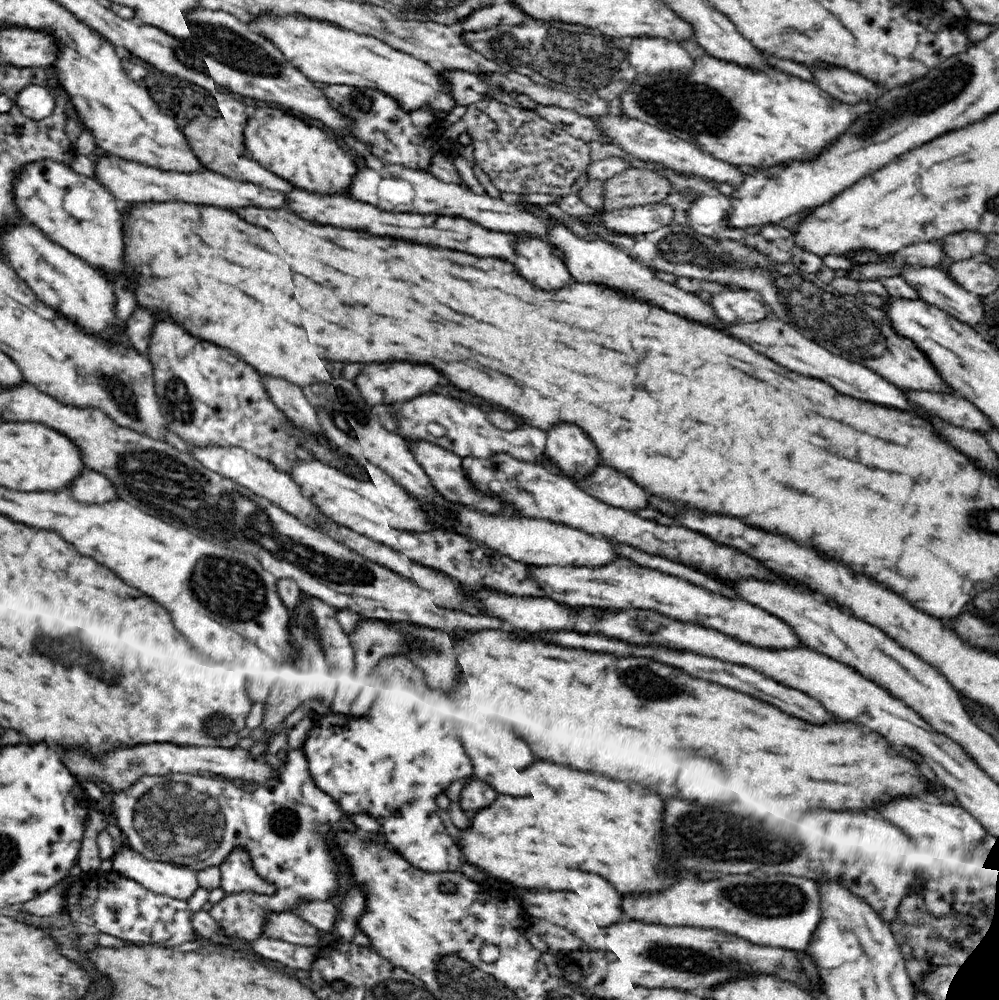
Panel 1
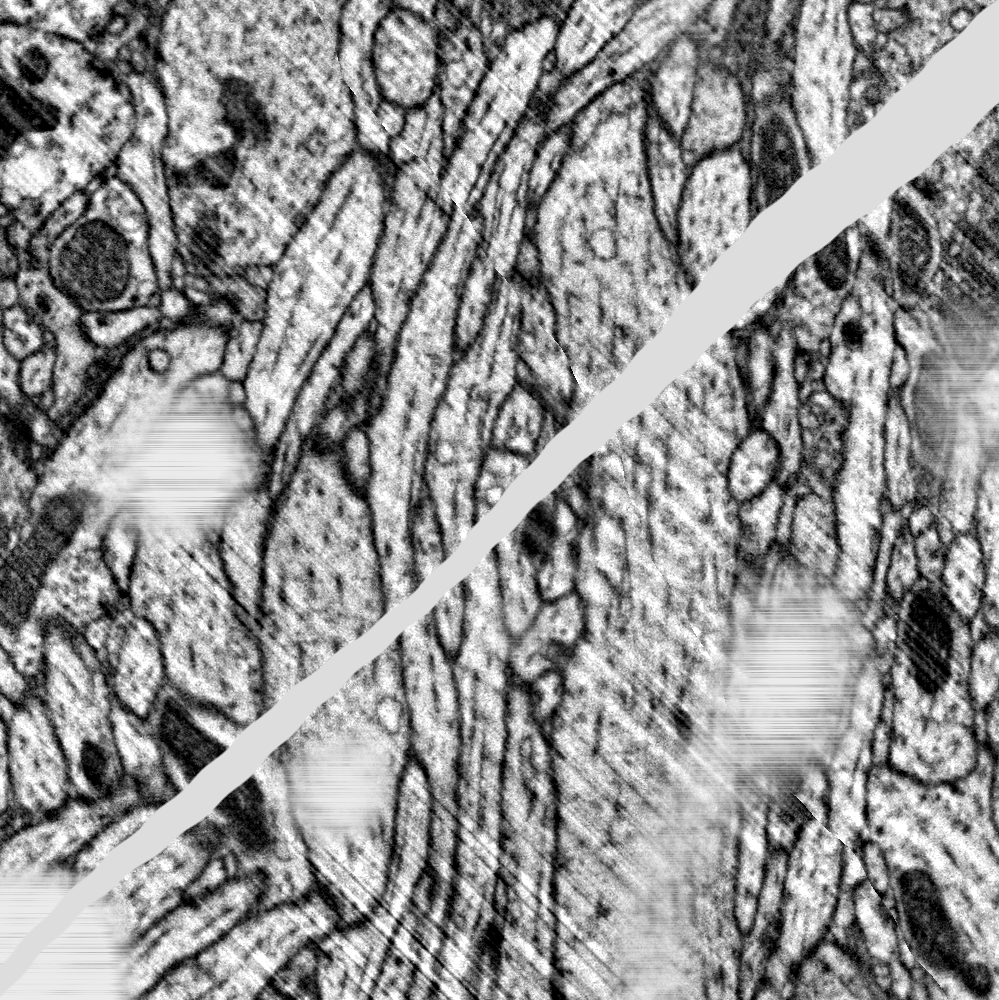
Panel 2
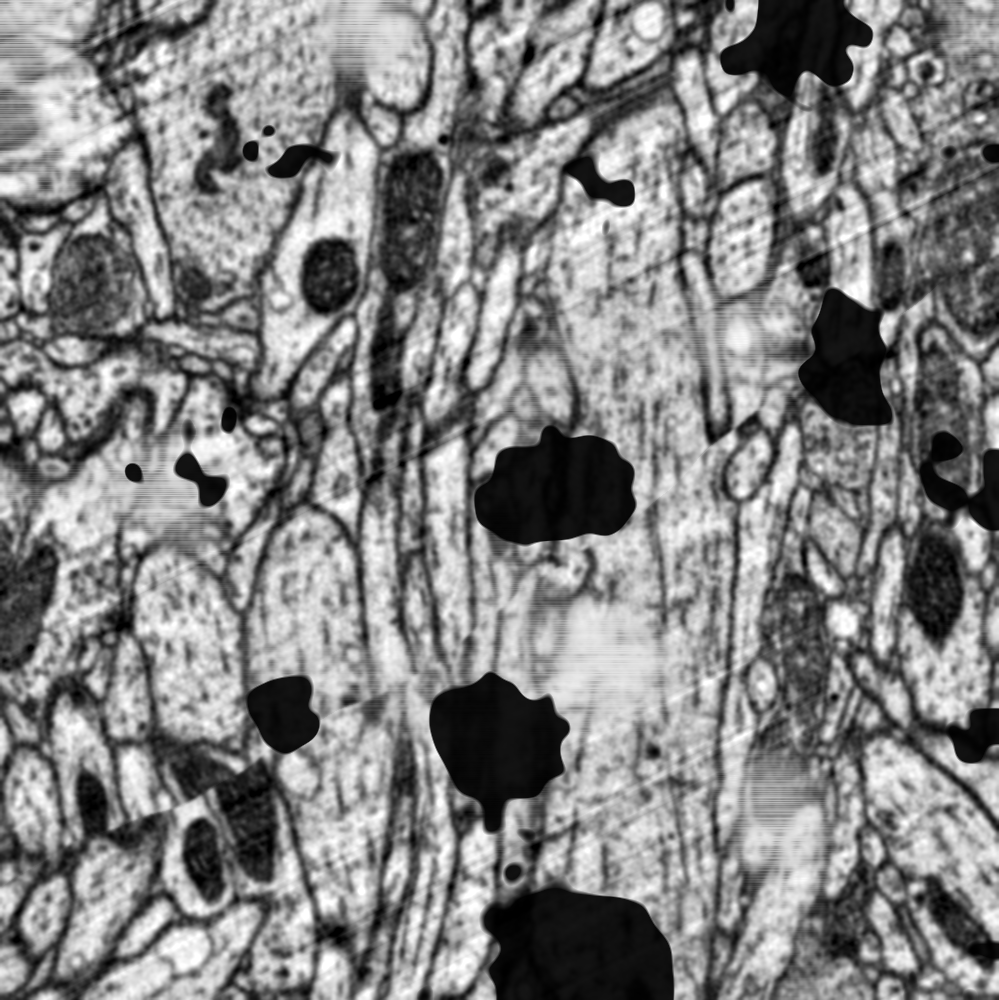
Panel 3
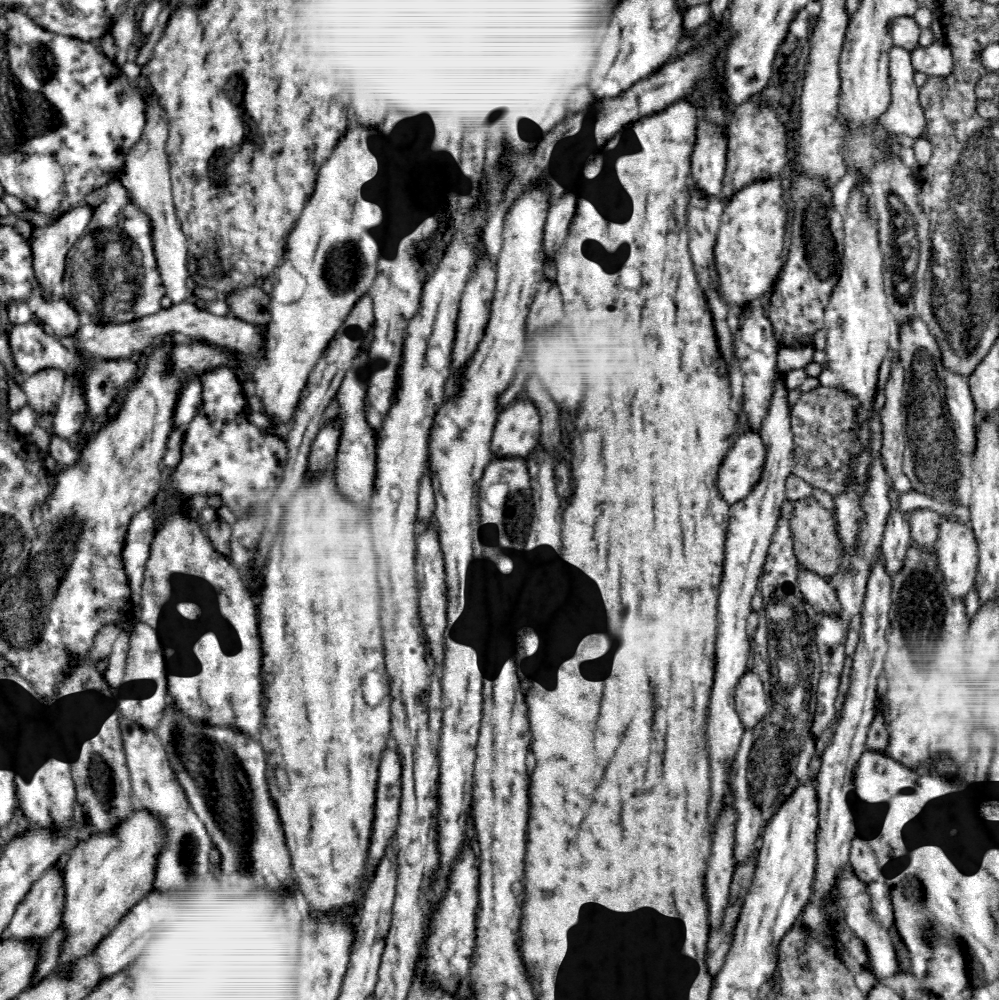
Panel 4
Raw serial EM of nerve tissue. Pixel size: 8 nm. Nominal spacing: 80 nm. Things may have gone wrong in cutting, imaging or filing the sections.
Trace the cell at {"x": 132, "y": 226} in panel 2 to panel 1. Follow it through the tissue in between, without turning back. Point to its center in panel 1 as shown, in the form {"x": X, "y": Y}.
{"x": 188, "y": 819}

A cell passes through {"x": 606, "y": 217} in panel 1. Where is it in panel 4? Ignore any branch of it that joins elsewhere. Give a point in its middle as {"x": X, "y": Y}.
{"x": 824, "y": 600}

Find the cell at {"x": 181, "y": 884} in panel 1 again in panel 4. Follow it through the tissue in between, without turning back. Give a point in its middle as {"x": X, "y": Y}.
{"x": 49, "y": 245}

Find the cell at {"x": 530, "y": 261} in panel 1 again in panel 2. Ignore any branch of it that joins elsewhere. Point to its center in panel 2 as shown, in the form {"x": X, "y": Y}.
{"x": 755, "y": 464}

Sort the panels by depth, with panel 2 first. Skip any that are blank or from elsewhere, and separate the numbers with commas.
2, 4, 3, 1

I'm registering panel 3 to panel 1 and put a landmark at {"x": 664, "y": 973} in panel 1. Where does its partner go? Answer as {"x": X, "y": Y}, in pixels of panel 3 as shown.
{"x": 76, "y": 810}

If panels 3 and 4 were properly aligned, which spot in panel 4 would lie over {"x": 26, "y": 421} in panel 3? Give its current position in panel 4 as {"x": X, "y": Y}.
{"x": 39, "y": 413}

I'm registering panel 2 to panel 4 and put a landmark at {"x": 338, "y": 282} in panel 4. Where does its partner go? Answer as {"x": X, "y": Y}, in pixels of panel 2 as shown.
{"x": 336, "y": 284}

